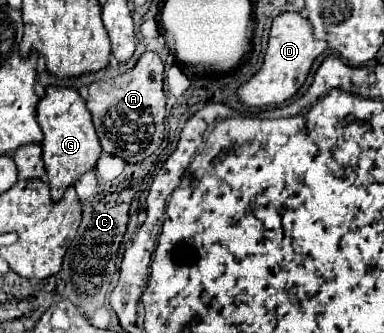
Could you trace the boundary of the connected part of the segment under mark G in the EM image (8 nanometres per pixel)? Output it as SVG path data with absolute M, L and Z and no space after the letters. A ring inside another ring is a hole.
M47 86L45 96L39 100L37 116L43 128L41 148L43 148L47 180L51 178L51 186L49 186L51 198L53 202L57 202L61 200L67 186L75 184L85 172L89 172L97 164L101 156L101 146L93 128L91 114L85 106L85 100L71 86Z

